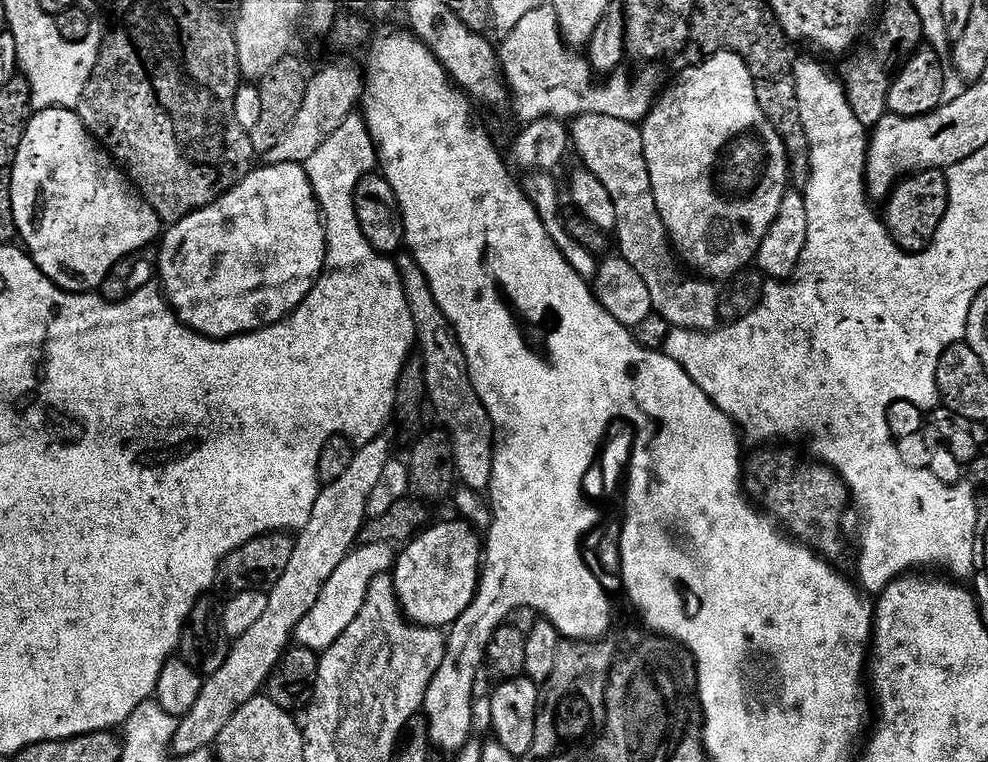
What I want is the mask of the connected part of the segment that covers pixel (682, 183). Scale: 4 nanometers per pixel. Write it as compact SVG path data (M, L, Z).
M733 52L711 53L701 64L688 68L668 89L659 93L658 99L653 103L652 111L642 122L644 133L644 153L646 154L646 166L650 170L650 182L654 190L656 205L660 211L662 222L668 228L668 235L674 245L675 251L681 257L684 256L697 268L700 273L708 278L720 276L727 278L735 272L743 272L755 261L756 251L760 248L762 238L766 238L766 230L774 222L778 212L778 206L782 204L782 198L790 190L788 179L788 152L784 149L784 143L780 135L774 130L774 126L762 114L762 106L758 106L756 86L746 62L738 54Z

